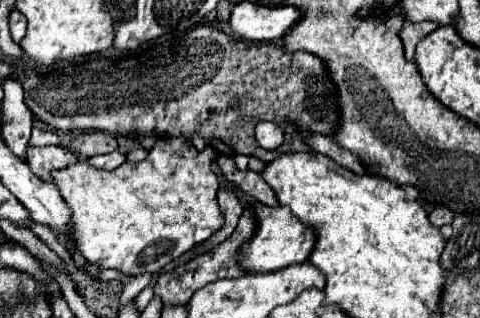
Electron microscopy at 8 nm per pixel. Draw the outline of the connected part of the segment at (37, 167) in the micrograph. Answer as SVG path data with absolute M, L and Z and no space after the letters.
M29 145L25 161L29 163L31 171L39 179L51 183L53 181L51 179L51 171L53 169L65 169L65 167L77 163L79 159L77 159L77 155L73 151L63 151L61 145L47 145L47 147Z

